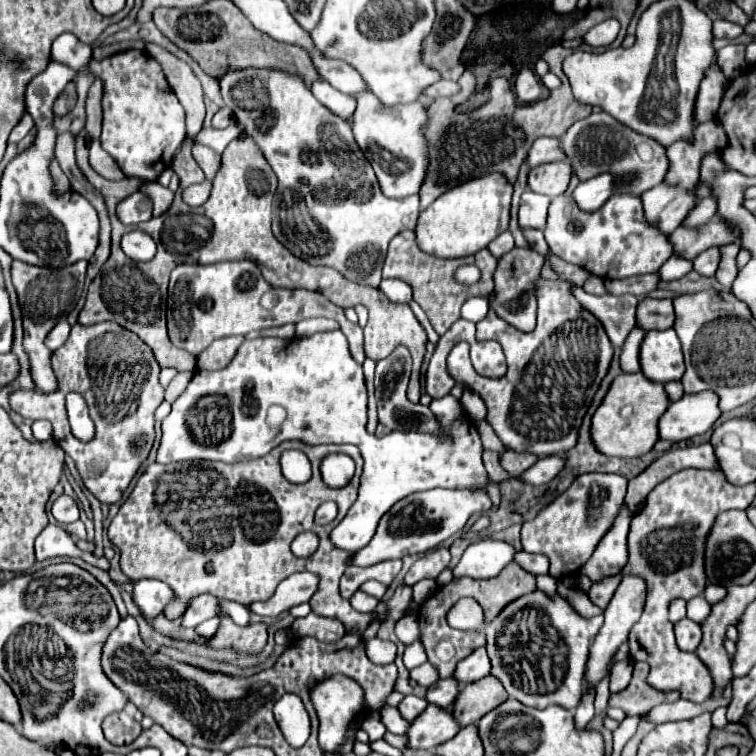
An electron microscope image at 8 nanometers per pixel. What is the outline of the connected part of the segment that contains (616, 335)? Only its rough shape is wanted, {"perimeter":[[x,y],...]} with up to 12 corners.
{"perimeter":[[576,285],[574,297],[602,321],[622,349],[636,327],[634,295],[596,297]]}

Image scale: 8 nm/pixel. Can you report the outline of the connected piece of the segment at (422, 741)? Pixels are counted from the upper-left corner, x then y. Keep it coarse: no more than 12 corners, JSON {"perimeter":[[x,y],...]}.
{"perimeter":[[428,705],[408,731],[410,749],[436,749],[460,731],[450,709]]}

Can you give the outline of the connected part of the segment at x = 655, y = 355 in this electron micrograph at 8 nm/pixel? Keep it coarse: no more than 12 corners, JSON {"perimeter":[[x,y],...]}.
{"perimeter":[[648,331],[640,363],[684,363],[676,331]]}

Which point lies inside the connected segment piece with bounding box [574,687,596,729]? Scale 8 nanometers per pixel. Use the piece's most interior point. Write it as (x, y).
(585, 711)

